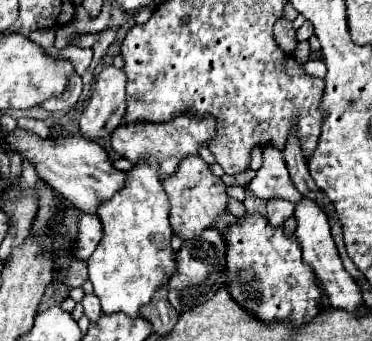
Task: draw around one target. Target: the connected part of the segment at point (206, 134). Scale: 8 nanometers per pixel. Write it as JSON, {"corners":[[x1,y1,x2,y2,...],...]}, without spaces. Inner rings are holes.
{"corners":[[180,114,180,118,172,118,172,122,120,122,120,126,112,132,112,148,122,158,134,162,140,162,140,158,154,158,160,166,160,176,172,176,176,166,182,162,182,158,198,154,198,148,202,144,208,144,216,134,216,122,212,116,190,116]]}

